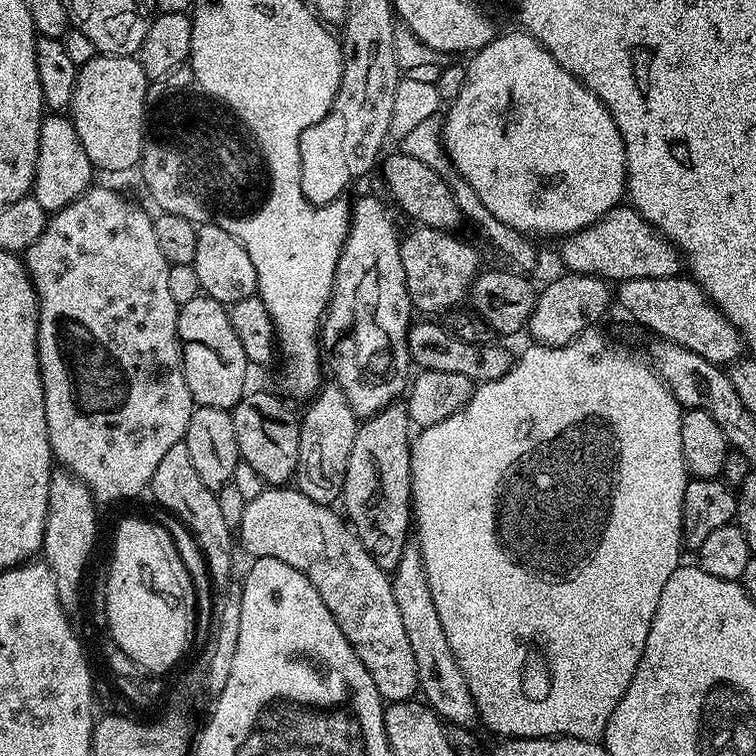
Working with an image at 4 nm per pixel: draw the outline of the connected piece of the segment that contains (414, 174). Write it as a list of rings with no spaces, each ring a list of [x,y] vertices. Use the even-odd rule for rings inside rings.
[[[401,150],[390,152],[382,160],[384,184],[388,187],[389,194],[392,195],[393,200],[400,206],[401,210],[410,219],[416,220],[412,222],[426,228],[437,228],[443,232],[459,229],[458,226],[462,224],[462,217],[458,203],[456,203],[452,193],[451,183],[443,175],[435,172],[417,158],[412,158]]]

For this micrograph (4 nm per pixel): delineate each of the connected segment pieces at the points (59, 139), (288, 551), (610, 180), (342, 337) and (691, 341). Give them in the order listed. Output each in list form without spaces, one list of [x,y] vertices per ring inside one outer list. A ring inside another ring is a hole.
[[[64,114],[45,115],[40,121],[36,177],[30,193],[38,206],[42,206],[42,210],[49,214],[62,210],[77,200],[86,189],[93,187],[92,175],[92,163],[90,158],[86,158],[86,150],[82,150],[82,142],[78,142],[78,130],[74,130],[71,119]]]
[[[295,486],[265,487],[256,498],[248,502],[246,510],[242,510],[242,522],[238,529],[238,544],[239,547],[241,544],[249,552],[249,557],[278,558],[278,562],[286,562],[286,566],[294,566],[294,570],[298,570],[302,574],[306,574],[306,578],[310,578],[314,590],[318,590],[322,602],[326,602],[326,610],[330,610],[330,614],[334,614],[334,622],[338,622],[342,634],[346,634],[350,646],[354,646],[354,654],[358,654],[362,666],[366,666],[366,670],[370,670],[370,678],[374,678],[374,686],[378,686],[378,694],[383,700],[386,702],[410,700],[417,695],[420,686],[418,682],[418,662],[414,662],[414,650],[410,647],[410,638],[406,638],[406,629],[403,628],[402,617],[398,614],[398,602],[394,602],[394,590],[389,573],[382,571],[378,562],[374,562],[374,558],[370,558],[366,546],[362,546],[362,542],[356,537],[356,533],[350,527],[347,519],[335,507],[314,502],[314,498],[306,498],[306,494],[302,494],[300,489]]]
[[[523,30],[503,32],[493,36],[491,44],[486,45],[485,48],[479,48],[469,59],[472,61],[467,61],[466,82],[463,83],[458,98],[447,105],[448,117],[444,116],[442,120],[444,149],[447,151],[448,162],[454,172],[456,168],[455,175],[474,188],[478,197],[482,199],[483,205],[490,210],[491,214],[494,214],[499,222],[504,222],[514,230],[531,234],[533,237],[563,238],[571,232],[577,232],[590,226],[595,220],[600,220],[625,199],[628,183],[626,150],[620,143],[619,136],[614,134],[616,123],[610,110],[606,110],[603,102],[581,80],[574,78],[574,74],[565,70],[528,32]]]
[[[364,196],[350,211],[348,221],[348,233],[344,244],[340,246],[340,257],[338,266],[332,274],[332,296],[326,302],[326,311],[322,317],[322,348],[328,351],[328,356],[332,359],[332,372],[334,383],[341,388],[346,394],[346,400],[354,410],[358,418],[367,418],[376,416],[383,408],[389,408],[392,404],[397,403],[405,395],[406,389],[410,384],[410,361],[408,358],[408,329],[414,323],[414,309],[412,299],[406,290],[406,270],[402,270],[402,254],[400,253],[401,233],[396,233],[396,224],[392,221],[392,216],[388,213],[388,208],[376,196]]]
[[[687,275],[621,280],[614,296],[618,304],[624,307],[625,314],[637,320],[642,327],[649,328],[653,337],[686,346],[686,350],[702,354],[706,362],[727,366],[745,355],[746,345],[740,331],[725,318],[723,312],[716,309],[696,281]]]

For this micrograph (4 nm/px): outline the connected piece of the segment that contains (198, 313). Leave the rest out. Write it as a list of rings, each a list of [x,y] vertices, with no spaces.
[[[201,294],[191,302],[179,305],[178,338],[184,355],[184,377],[190,386],[193,405],[205,408],[231,409],[246,395],[244,383],[248,380],[250,365],[234,326],[230,326],[228,308],[214,298]]]

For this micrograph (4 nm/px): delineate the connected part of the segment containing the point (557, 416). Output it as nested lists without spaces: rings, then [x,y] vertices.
[[[589,330],[574,337],[569,344],[551,348],[545,344],[533,343],[532,348],[525,350],[513,363],[512,369],[502,378],[494,382],[476,384],[472,389],[470,402],[462,410],[450,414],[446,422],[438,422],[438,426],[419,429],[411,441],[412,449],[412,511],[414,513],[414,536],[422,554],[422,562],[426,566],[426,578],[430,578],[430,594],[434,594],[434,606],[438,610],[438,618],[442,622],[442,630],[446,630],[446,642],[450,642],[450,650],[454,650],[454,658],[458,658],[458,666],[462,666],[462,674],[466,678],[466,686],[476,703],[476,714],[479,723],[485,724],[500,738],[547,738],[549,736],[573,736],[579,740],[599,741],[606,730],[606,722],[610,722],[610,714],[614,714],[614,706],[622,702],[622,694],[630,686],[634,678],[634,670],[638,670],[638,662],[642,662],[642,654],[646,650],[646,634],[650,634],[650,622],[654,622],[658,610],[658,598],[662,598],[662,586],[666,586],[670,574],[681,567],[680,552],[684,542],[682,526],[682,510],[684,495],[689,482],[688,467],[682,454],[682,418],[684,412],[680,403],[670,394],[670,390],[656,375],[651,363],[631,356],[624,348],[611,344],[600,330]]]

